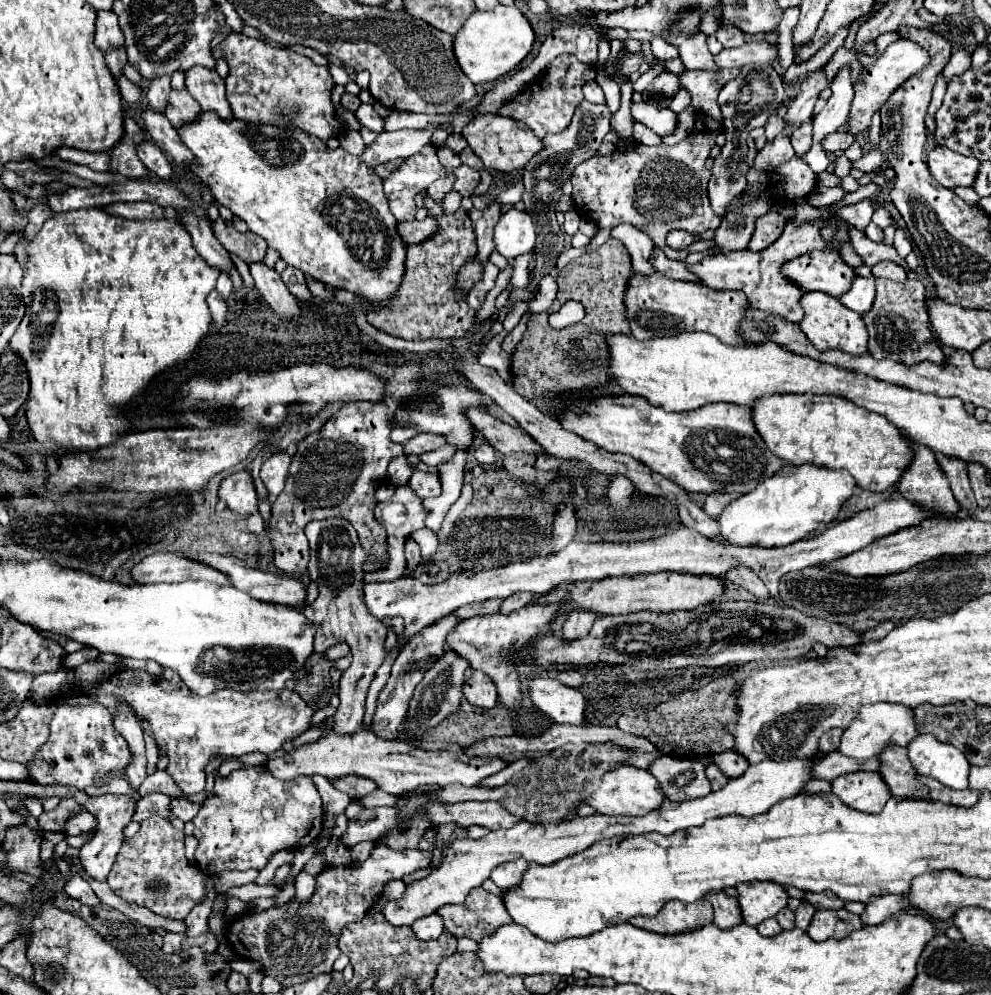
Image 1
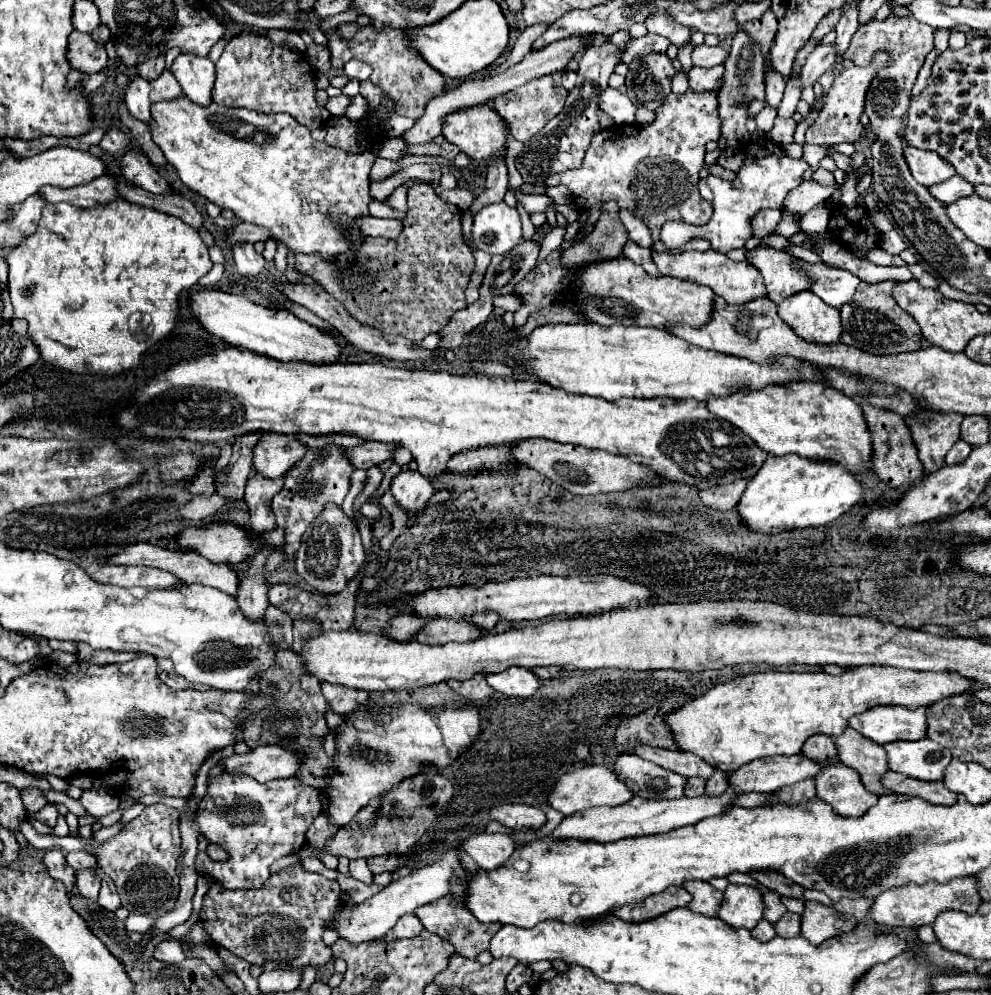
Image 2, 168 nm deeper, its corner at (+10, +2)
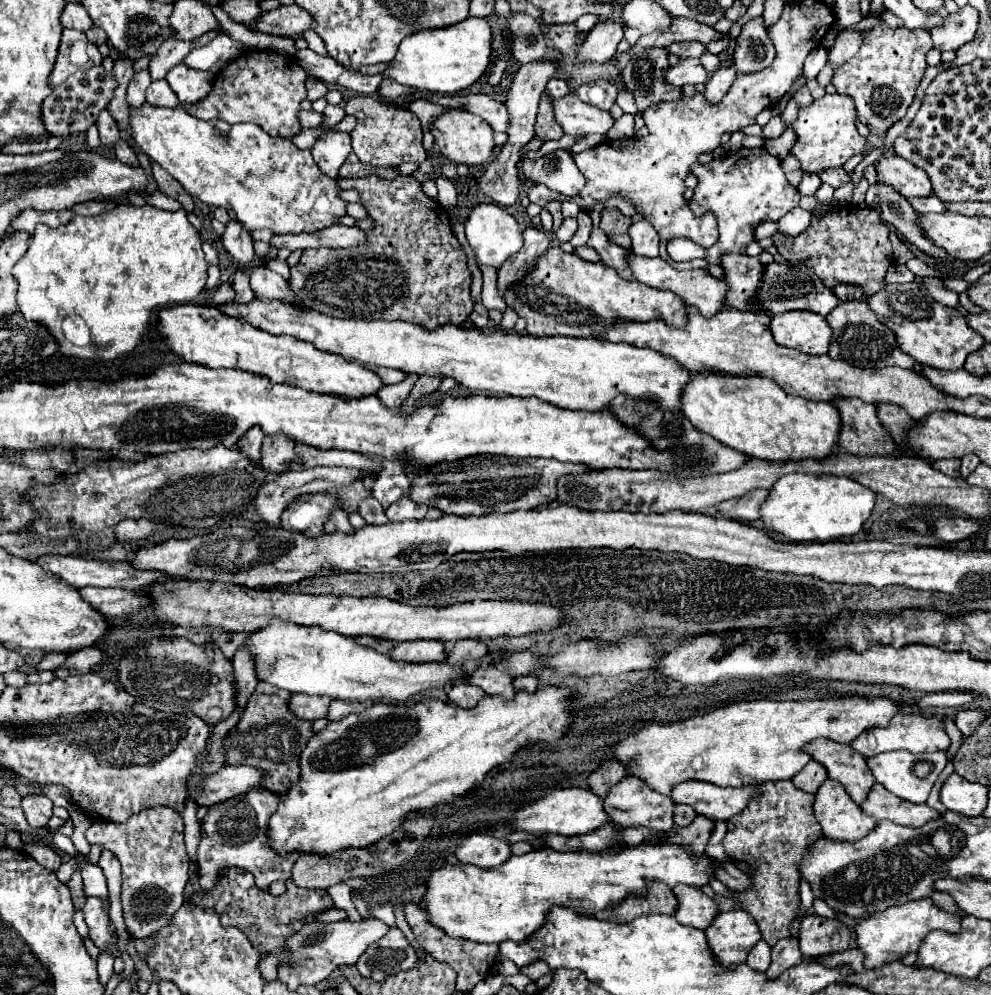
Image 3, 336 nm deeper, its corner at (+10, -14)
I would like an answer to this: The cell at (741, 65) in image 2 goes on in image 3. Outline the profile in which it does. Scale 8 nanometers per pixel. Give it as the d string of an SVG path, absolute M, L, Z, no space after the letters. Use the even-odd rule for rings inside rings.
M758 16L744 24L734 46L734 66L738 72L758 72L768 68L776 56L774 44L768 38L764 18Z

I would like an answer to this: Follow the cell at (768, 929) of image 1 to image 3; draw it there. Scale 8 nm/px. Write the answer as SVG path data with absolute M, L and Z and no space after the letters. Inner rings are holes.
M762 940L750 950L746 964L756 970L756 972L766 972L770 966L770 946L764 944Z

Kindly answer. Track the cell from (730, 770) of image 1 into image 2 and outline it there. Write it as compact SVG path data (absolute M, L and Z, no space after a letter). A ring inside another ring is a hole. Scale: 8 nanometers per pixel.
M714 768L714 774L706 782L706 794L722 794L728 786L728 780L730 780L730 772Z

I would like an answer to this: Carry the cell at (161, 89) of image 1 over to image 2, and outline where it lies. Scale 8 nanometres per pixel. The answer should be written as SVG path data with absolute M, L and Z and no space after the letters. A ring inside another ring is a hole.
M158 56L156 60L144 60L142 64L138 64L138 74L144 78L144 80L148 80L148 82L152 82L152 80L156 80L160 74L162 74L162 70L164 70L164 56Z

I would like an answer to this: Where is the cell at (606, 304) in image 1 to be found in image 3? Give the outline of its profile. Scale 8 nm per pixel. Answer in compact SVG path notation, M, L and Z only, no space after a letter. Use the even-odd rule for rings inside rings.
M604 210L602 212L602 220L600 220L600 228L604 232L608 232L610 240L620 244L622 248L630 250L630 234L628 228L632 226L632 218L624 216L620 210Z

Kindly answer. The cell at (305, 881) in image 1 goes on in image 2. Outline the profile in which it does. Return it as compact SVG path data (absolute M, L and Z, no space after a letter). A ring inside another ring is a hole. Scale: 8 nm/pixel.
M304 858L304 860L302 860L302 866L304 866L304 870L308 870L308 872L316 872L316 874L322 874L322 876L326 876L326 878L330 878L330 874L336 874L336 870L326 868L318 858Z

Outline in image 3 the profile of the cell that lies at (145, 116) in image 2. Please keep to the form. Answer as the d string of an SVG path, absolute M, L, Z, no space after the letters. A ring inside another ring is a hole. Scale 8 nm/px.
M144 68L144 70L138 70L136 74L134 74L134 78L130 80L130 86L128 86L128 104L130 106L134 106L134 108L140 108L144 102L146 102L146 98L144 98L144 92L146 92L146 88L150 86L150 70L148 68Z

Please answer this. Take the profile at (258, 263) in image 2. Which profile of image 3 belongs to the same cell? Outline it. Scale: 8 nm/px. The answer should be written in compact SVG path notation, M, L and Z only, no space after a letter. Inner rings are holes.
M228 220L226 230L222 234L222 242L224 242L226 250L240 262L242 268L250 268L252 258L254 258L252 236L242 224L238 224L236 220Z

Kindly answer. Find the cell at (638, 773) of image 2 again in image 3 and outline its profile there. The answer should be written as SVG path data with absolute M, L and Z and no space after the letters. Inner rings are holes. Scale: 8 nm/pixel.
M632 776L622 778L616 786L610 788L610 792L604 800L604 810L606 810L608 818L616 826L622 826L622 828L644 826L644 828L650 828L650 830L656 830L656 832L664 832L664 830L670 830L674 826L674 822L672 822L672 814L674 814L672 798L654 792L642 780L632 778Z

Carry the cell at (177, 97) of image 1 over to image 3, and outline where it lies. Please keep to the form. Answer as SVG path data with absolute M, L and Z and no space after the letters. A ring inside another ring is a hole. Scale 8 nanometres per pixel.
M156 80L148 86L146 102L152 104L152 106L164 106L164 108L174 108L174 106L180 104L166 80Z

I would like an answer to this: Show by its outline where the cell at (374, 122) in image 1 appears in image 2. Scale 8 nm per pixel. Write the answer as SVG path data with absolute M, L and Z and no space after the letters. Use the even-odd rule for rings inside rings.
M340 94L336 98L330 98L328 104L326 104L326 110L332 114L332 116L344 116L346 114L346 108L350 106L350 96L346 94Z

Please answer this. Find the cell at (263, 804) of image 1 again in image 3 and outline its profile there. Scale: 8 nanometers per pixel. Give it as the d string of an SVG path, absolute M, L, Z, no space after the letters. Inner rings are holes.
M252 788L232 800L208 808L202 820L202 840L198 844L198 876L204 890L216 886L218 876L224 872L224 868L248 870L254 874L256 886L262 890L268 890L268 886L276 880L286 882L292 876L290 872L298 854L280 858L268 846L268 818L276 812L278 802L278 794L272 794L264 788Z

